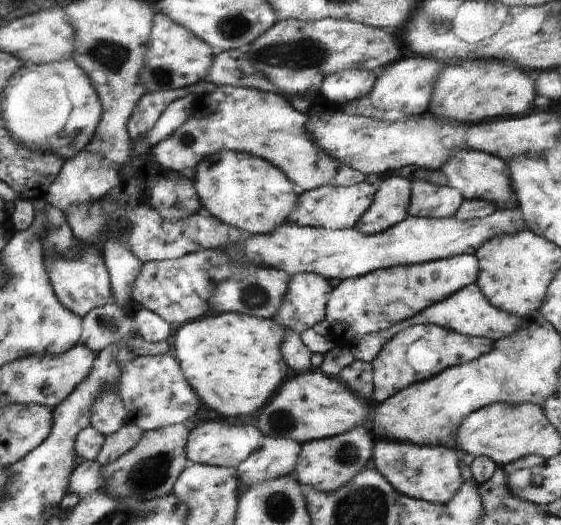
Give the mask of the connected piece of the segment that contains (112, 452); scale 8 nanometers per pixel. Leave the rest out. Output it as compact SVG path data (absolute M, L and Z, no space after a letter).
M126 422L116 434L106 438L106 444L98 462L103 467L116 462L117 458L126 454L141 441L143 434L144 432L135 424Z

